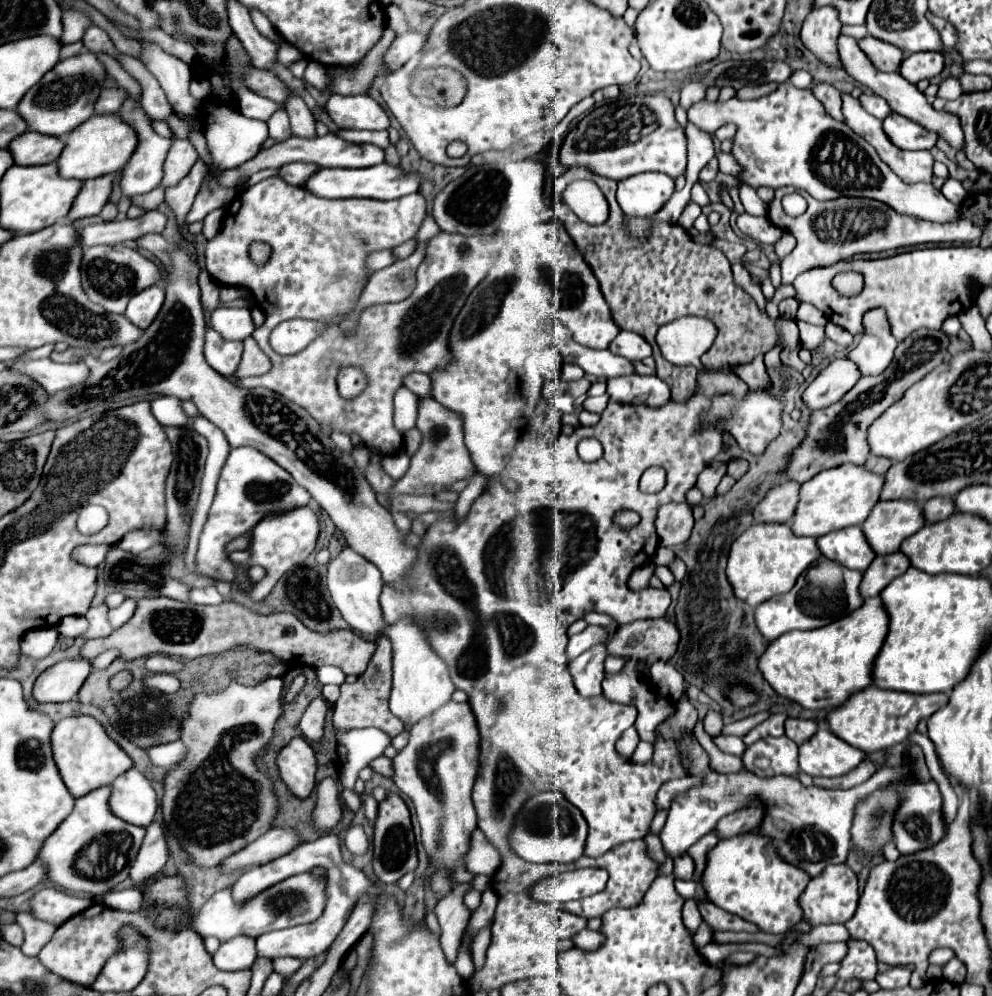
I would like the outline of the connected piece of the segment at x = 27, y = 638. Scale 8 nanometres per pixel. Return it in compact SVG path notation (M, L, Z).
M33 630L25 634L21 640L21 649L23 654L41 660L45 658L55 646L55 630Z

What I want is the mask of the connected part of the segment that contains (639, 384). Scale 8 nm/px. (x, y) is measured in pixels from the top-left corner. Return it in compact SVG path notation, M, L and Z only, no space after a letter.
M619 376L607 382L607 396L611 402L633 406L663 406L671 398L669 386L657 376Z

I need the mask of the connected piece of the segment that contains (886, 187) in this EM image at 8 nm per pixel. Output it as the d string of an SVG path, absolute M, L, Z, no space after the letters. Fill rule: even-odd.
M783 82L775 92L757 100L731 98L725 104L715 104L703 99L688 110L687 118L708 133L714 122L713 128L723 126L723 122L735 122L737 132L731 156L735 156L743 170L743 182L755 190L761 186L773 190L781 186L805 186L815 200L837 200L841 196L871 198L891 206L899 214L921 220L949 222L957 218L957 204L949 202L933 184L903 182L885 166L869 142L857 136L845 122L831 118L809 88L799 90L791 82Z

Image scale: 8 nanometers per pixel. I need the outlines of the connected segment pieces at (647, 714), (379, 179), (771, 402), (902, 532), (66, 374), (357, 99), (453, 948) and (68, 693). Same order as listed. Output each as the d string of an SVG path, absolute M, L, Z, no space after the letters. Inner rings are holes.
M629 658L623 666L621 672L617 674L605 674L605 680L603 680L603 696L613 700L613 702L619 702L619 704L633 704L637 708L637 720L635 720L635 728L637 728L637 734L643 742L649 742L649 744L655 744L661 736L661 730L659 726L669 718L673 716L675 712L675 702L669 700L669 698L661 698L661 694L655 690L655 686L651 682L643 682L641 680L641 672L639 672L639 660L635 658Z
M381 162L371 168L359 168L359 170L347 170L347 168L319 168L315 174L309 176L309 180L303 184L305 190L313 192L321 198L373 198L373 200L393 200L407 194L413 194L419 190L419 176L407 174L397 166L389 166L387 162Z
M747 392L747 396L743 400L735 400L731 396L717 396L713 398L713 408L711 408L711 414L705 416L705 424L707 422L713 422L715 418L725 418L725 430L731 432L737 440L737 444L747 450L747 452L763 452L765 446L777 438L779 434L779 428L781 428L781 404L773 394L769 392Z
M909 500L877 502L869 518L861 524L861 530L877 556L893 554L901 542L925 526L921 506Z
M49 358L43 360L31 360L31 362L17 362L13 366L17 372L27 372L27 376L33 376L49 394L57 394L59 390L73 388L77 384L83 384L89 378L89 368L83 362L53 362Z
M333 94L325 108L327 108L329 116L333 118L333 122L345 130L387 130L389 128L387 112L371 96L339 96L339 94Z
M470 883L457 884L457 888L435 906L435 914L441 926L441 948L451 964L457 954L457 944L461 942L461 936L469 924L469 910L463 904L463 896L471 888Z
M63 660L47 668L33 686L33 698L37 702L69 702L77 696L81 684L89 676L91 668L87 660Z

